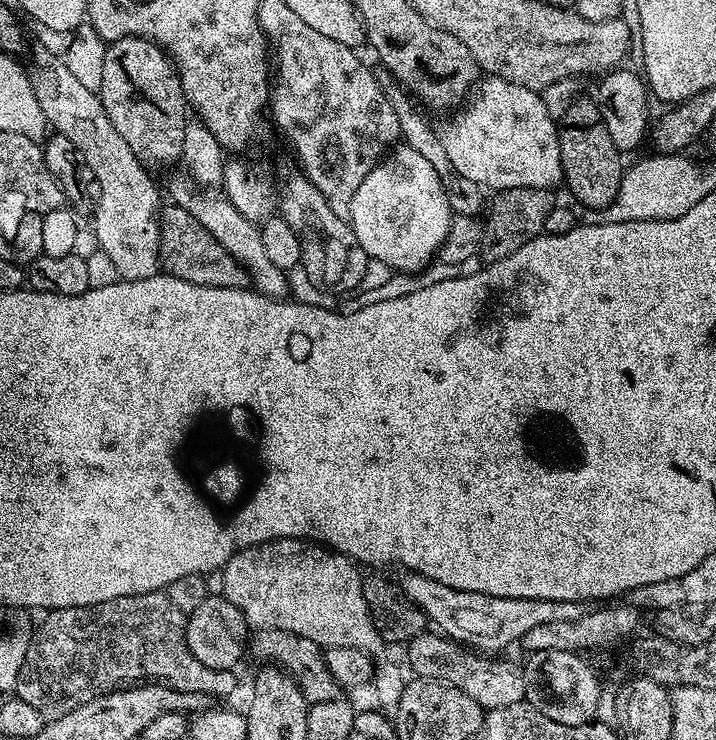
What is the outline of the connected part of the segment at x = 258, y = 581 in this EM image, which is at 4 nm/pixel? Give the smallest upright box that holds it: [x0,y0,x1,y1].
[220,539,386,658]

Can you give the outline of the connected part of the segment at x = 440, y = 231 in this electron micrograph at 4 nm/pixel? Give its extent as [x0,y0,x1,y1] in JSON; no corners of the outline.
[350,146,453,274]

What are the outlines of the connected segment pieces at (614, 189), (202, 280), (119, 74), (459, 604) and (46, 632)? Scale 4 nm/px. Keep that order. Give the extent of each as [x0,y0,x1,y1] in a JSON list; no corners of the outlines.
[[556,98,626,210],[158,202,249,288],[98,36,190,170],[398,572,586,654],[15,576,238,721]]

